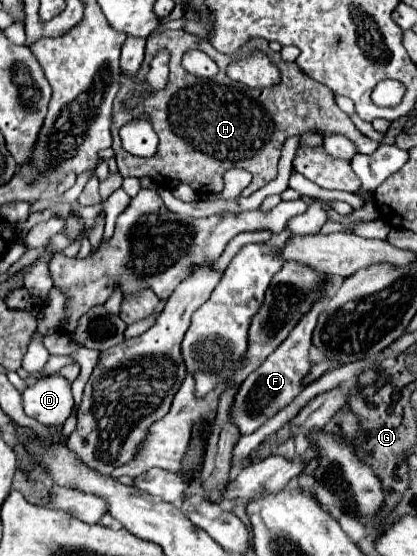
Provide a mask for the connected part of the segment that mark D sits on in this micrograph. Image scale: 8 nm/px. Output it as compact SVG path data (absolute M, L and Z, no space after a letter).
M61 374L39 378L23 392L23 408L27 416L47 426L63 424L73 410L71 384Z

